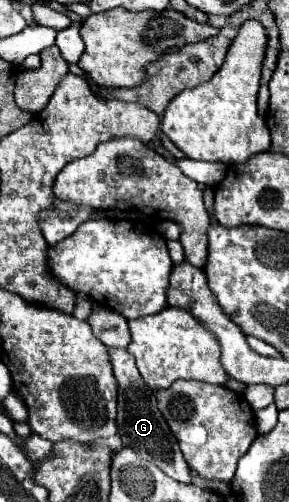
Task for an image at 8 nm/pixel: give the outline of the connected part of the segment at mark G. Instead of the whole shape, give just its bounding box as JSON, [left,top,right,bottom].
[110,348,190,482]

